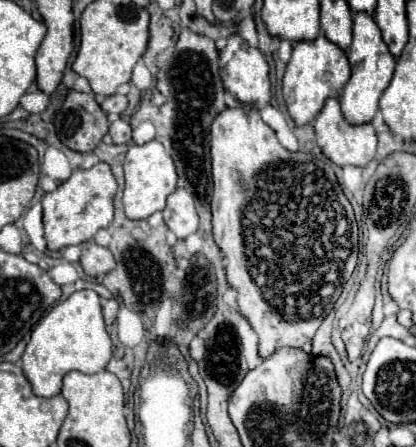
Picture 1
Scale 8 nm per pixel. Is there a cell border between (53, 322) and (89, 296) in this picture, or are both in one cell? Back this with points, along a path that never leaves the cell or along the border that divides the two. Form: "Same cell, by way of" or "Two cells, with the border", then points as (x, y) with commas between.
Same cell, by way of (54, 323), (72, 322), (87, 310)

